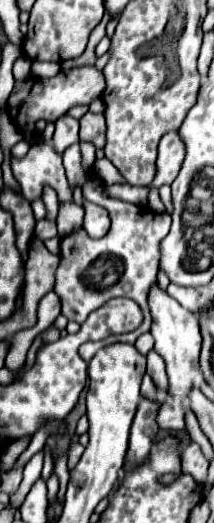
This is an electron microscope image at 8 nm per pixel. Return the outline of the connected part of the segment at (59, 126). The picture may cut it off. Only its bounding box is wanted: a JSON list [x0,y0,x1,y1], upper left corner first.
[52,116,78,154]

